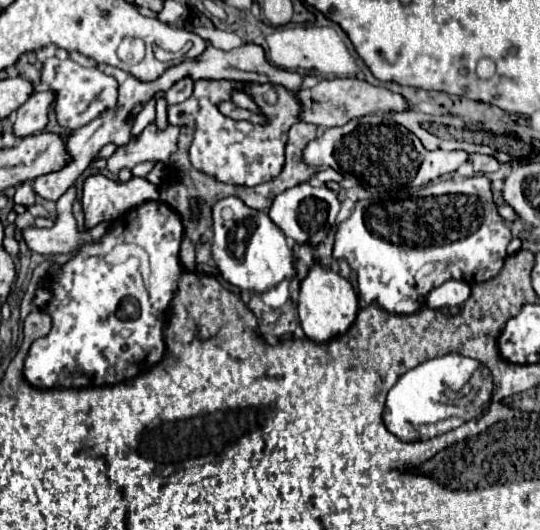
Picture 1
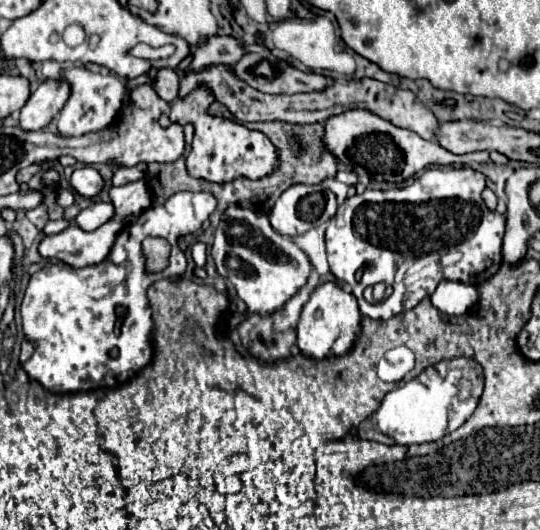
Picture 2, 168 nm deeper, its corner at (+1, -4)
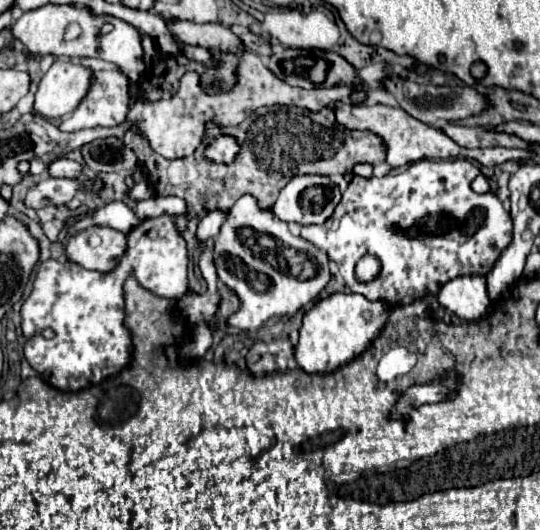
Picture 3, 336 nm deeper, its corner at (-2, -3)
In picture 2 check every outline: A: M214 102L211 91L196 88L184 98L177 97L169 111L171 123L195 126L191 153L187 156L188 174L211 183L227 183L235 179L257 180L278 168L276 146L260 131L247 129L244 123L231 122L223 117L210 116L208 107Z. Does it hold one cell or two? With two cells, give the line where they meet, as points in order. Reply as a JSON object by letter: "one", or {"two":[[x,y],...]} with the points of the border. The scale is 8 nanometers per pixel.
{"A":"one"}

